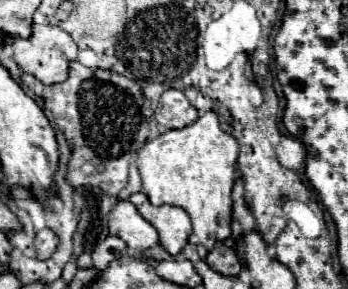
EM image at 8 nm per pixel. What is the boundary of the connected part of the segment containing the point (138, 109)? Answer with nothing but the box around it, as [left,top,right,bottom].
[40,61,148,197]

